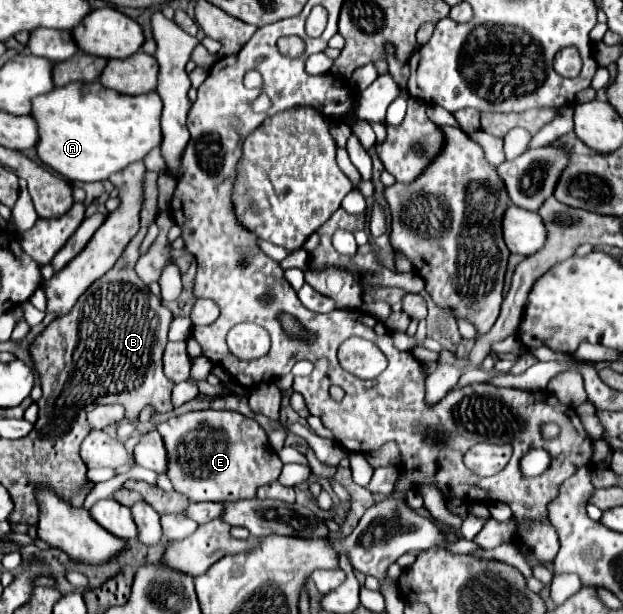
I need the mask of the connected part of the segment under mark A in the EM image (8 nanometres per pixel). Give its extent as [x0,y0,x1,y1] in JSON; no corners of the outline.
[32,82,162,182]

